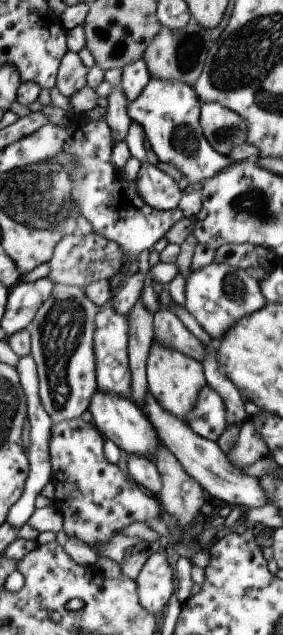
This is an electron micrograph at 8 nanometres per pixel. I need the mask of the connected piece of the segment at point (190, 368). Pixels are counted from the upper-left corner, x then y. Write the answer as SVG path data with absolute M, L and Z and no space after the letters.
M154 339L145 361L147 390L163 407L163 410L166 410L168 414L172 414L175 418L184 420L186 423L189 418L189 411L193 409L198 390L206 384L200 364L199 361L168 346L163 346L158 340Z

